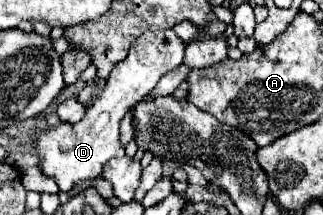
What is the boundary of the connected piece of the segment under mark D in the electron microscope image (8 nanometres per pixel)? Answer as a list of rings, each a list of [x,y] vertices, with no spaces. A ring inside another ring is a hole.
[[[172,30],[160,32],[144,32],[134,40],[126,60],[122,60],[102,92],[94,98],[94,106],[88,108],[86,116],[78,124],[60,122],[58,126],[44,126],[32,132],[26,142],[26,150],[40,158],[40,172],[52,178],[62,192],[70,192],[76,182],[98,178],[102,168],[116,156],[124,156],[124,148],[120,144],[120,120],[136,102],[142,100],[146,92],[150,92],[162,74],[176,70],[184,58],[184,42]]]

